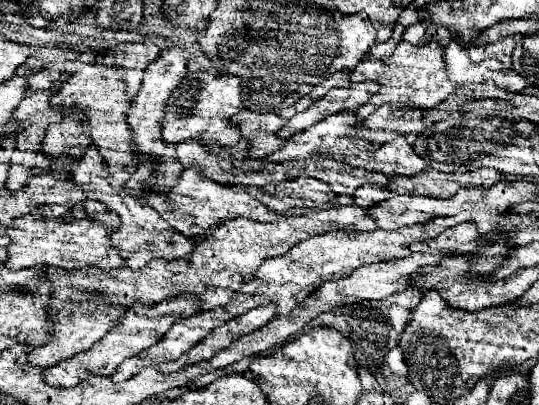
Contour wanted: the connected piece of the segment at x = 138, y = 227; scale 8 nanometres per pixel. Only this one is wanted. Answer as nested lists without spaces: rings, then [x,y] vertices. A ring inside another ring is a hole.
[[[119,170],[119,172],[113,172],[105,178],[101,178],[99,182],[87,182],[83,186],[83,190],[87,192],[87,198],[91,200],[99,200],[103,202],[109,210],[117,212],[119,218],[121,218],[121,226],[111,234],[111,240],[113,240],[113,246],[121,250],[121,256],[123,256],[123,266],[127,268],[141,268],[145,266],[149,260],[153,258],[165,258],[165,260],[173,260],[173,258],[181,258],[181,256],[187,256],[189,252],[193,252],[195,248],[195,238],[191,236],[185,236],[185,234],[179,234],[177,230],[173,228],[163,228],[159,230],[153,222],[155,218],[151,214],[147,214],[147,204],[137,200],[133,194],[125,194],[121,192],[123,184],[127,182],[127,172],[125,170]]]

